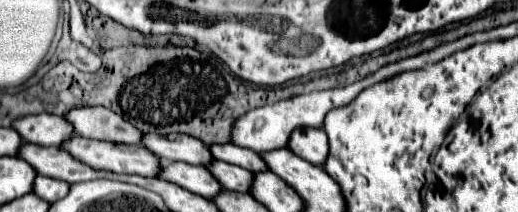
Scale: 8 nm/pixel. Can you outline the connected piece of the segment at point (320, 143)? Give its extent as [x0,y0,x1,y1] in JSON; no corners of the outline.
[287,127,329,165]

